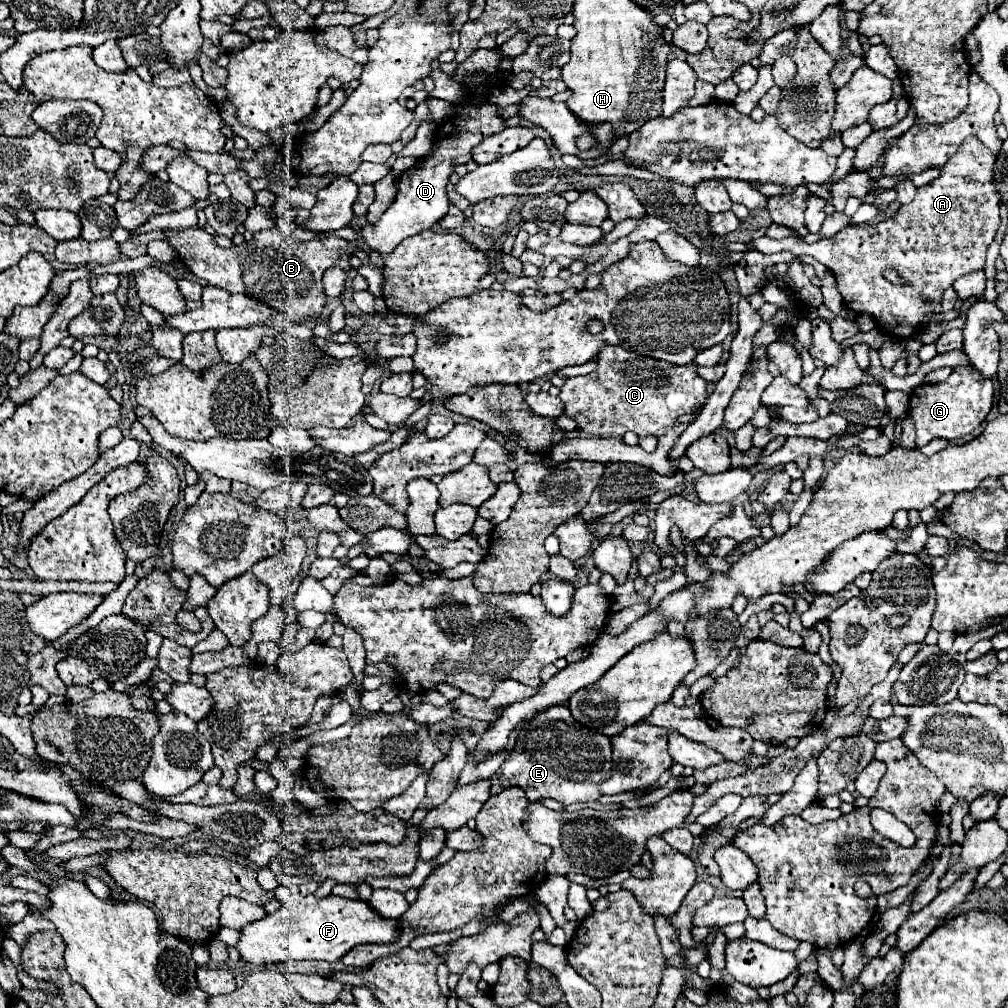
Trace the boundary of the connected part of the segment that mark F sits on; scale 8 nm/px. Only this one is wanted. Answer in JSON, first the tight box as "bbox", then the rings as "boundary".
{"bbox":[236,886,400,966],"boundary":[[[296,886],[276,888],[280,908],[240,930],[236,950],[248,964],[264,966],[290,960],[340,960],[350,948],[358,944],[388,944],[396,940],[400,928],[398,920],[384,920],[364,900],[348,900],[340,896],[316,898],[302,896]]]}

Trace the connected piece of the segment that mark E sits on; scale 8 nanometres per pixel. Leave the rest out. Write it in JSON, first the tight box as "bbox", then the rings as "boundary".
{"bbox":[490,706,610,804],"boundary":[[[552,706],[546,712],[538,712],[532,722],[520,732],[516,748],[490,778],[490,792],[498,794],[508,786],[518,786],[526,792],[530,802],[538,802],[540,798],[552,798],[560,804],[592,802],[602,796],[598,784],[602,780],[608,780],[610,764],[610,738],[576,722],[568,706]]]}

